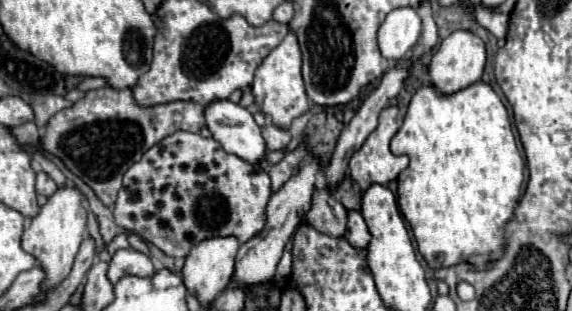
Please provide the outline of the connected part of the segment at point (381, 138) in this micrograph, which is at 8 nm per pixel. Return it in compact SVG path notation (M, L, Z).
M385 107L379 115L379 125L377 129L367 137L367 141L363 143L363 147L351 157L349 161L349 175L353 179L353 183L359 185L361 191L367 191L371 185L379 183L379 185L387 185L389 181L395 181L397 175L407 167L407 159L405 157L395 157L389 151L389 141L395 137L395 133L401 129L403 125L403 115L397 107Z

